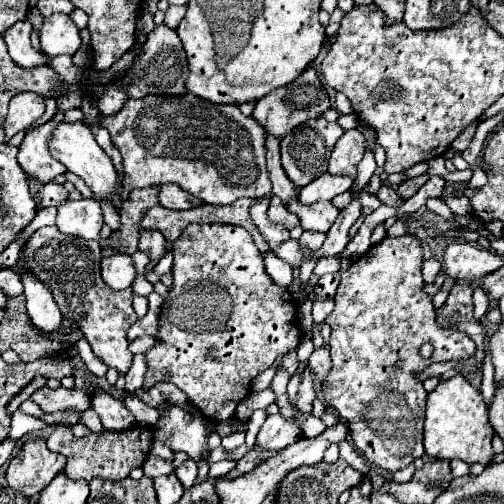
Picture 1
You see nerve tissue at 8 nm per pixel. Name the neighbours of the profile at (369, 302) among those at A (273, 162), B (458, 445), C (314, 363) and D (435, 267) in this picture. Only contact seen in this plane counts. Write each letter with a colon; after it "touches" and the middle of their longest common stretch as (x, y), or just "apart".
A: apart
B: touches (423, 424)
C: touches (331, 361)
D: touches (422, 274)

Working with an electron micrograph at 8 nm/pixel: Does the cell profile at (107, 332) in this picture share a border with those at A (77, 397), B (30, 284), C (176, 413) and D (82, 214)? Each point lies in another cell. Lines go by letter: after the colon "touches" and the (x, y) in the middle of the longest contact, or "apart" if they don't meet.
A: apart
B: touches (48, 290)
C: apart
D: touches (73, 234)

